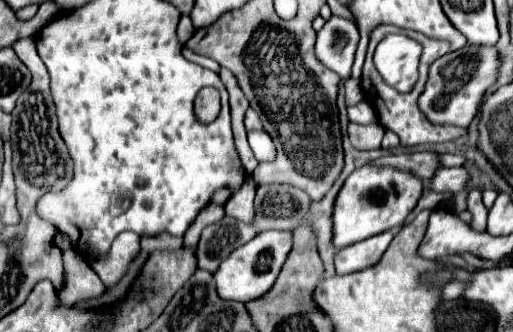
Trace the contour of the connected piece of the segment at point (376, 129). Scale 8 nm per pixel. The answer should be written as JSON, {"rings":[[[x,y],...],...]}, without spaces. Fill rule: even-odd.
{"rings":[[[349,123],[349,139],[351,139],[351,145],[357,147],[357,149],[377,149],[377,147],[381,147],[383,133],[385,133],[385,129],[381,129],[379,123],[371,123],[371,125]]]}

